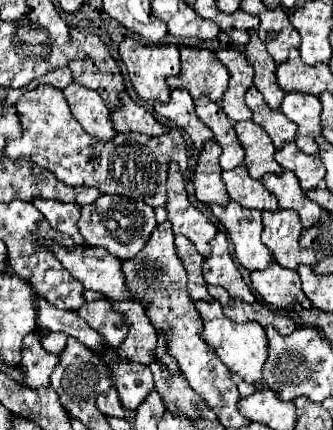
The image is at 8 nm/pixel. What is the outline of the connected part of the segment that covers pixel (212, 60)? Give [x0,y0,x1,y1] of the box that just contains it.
[167,48,229,102]

